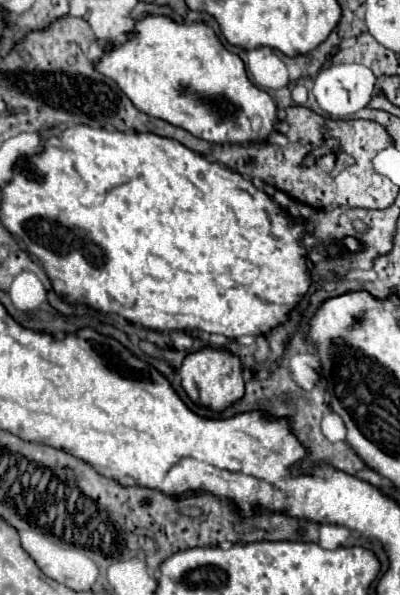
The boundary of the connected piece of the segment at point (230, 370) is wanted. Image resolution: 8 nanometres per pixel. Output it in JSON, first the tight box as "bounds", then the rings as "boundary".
{"bounds":[179,346,245,412],"boundary":[[[203,346],[201,350],[185,356],[185,360],[183,360],[181,368],[179,368],[179,374],[181,374],[181,382],[183,382],[183,388],[185,388],[187,396],[195,404],[199,400],[203,406],[207,406],[207,408],[211,408],[215,412],[221,412],[229,404],[239,400],[243,396],[243,390],[245,390],[239,356],[231,354],[229,350]]]}

